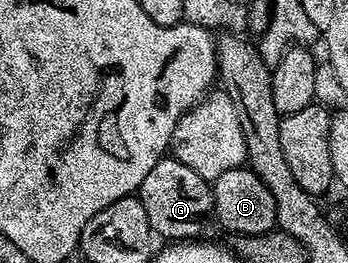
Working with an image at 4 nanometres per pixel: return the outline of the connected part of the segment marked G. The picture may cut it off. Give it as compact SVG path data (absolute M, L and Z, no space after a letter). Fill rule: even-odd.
M165 156L145 180L141 180L137 196L145 204L145 213L149 215L149 224L156 235L163 240L195 240L200 237L203 225L213 214L214 196L212 183L206 178L197 176L193 168L185 168L176 158Z

